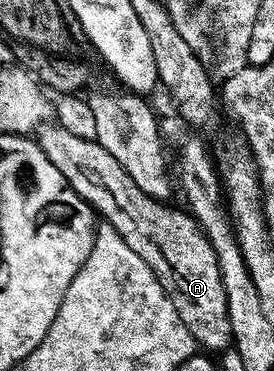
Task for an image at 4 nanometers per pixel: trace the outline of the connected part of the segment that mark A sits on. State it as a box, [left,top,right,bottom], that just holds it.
[37,123,233,350]

